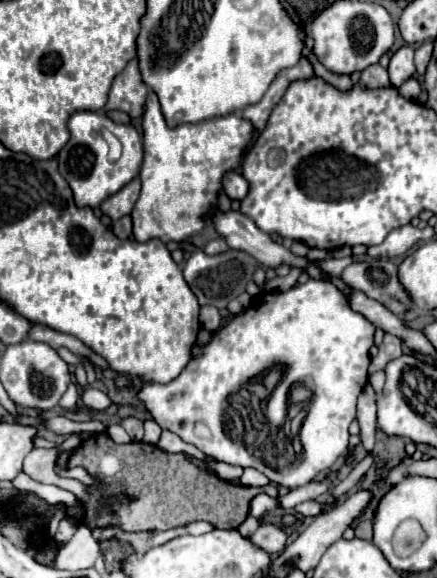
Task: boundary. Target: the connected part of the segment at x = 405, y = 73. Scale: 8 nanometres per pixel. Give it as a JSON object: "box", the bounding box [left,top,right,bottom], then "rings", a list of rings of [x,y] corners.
{"box":[388,45,416,87],"rings":[[[408,45],[398,49],[390,59],[388,73],[390,73],[390,81],[392,81],[394,87],[398,87],[406,79],[410,79],[416,73],[416,69],[414,69],[414,49],[408,47]]]}

